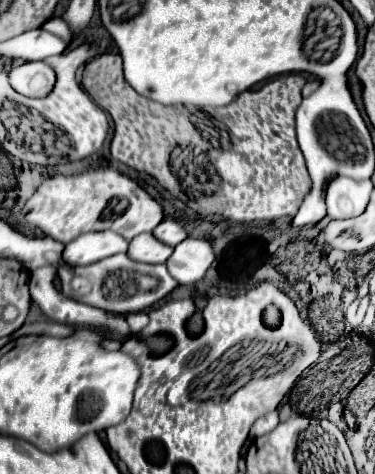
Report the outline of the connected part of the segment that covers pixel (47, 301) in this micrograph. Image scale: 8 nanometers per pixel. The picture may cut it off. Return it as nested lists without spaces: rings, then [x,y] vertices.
[[[42,266],[42,268],[36,268],[32,272],[32,278],[30,278],[30,294],[32,294],[32,300],[40,306],[40,310],[54,322],[62,322],[62,324],[70,324],[70,326],[92,326],[92,328],[102,328],[102,330],[108,330],[108,332],[118,332],[118,336],[128,336],[130,334],[130,328],[126,324],[124,318],[118,318],[118,316],[112,316],[104,310],[98,310],[98,308],[92,308],[88,304],[80,304],[72,298],[66,298],[62,292],[56,290],[54,286],[54,278],[56,278],[56,266]]]

